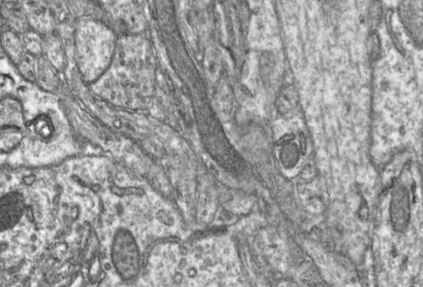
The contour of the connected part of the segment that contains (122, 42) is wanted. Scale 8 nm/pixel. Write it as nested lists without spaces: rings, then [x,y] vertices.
[[[117,34],[116,47],[110,66],[94,82],[88,84],[90,91],[110,105],[132,110],[145,111],[151,104],[159,69],[151,41],[146,34]]]

